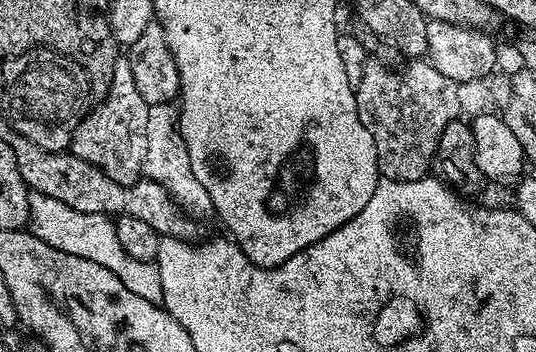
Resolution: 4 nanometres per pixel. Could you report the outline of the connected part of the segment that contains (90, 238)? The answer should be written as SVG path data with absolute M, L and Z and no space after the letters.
M30 191L29 230L40 237L48 245L60 249L64 253L72 253L72 257L84 257L84 261L96 261L96 265L104 265L120 281L124 281L127 289L132 289L136 297L144 297L144 301L161 304L164 297L164 285L160 285L160 273L154 263L136 261L136 257L128 257L124 253L120 240L116 237L114 219L108 215L96 213L80 213L64 201L56 201L56 197L48 197L39 191Z

